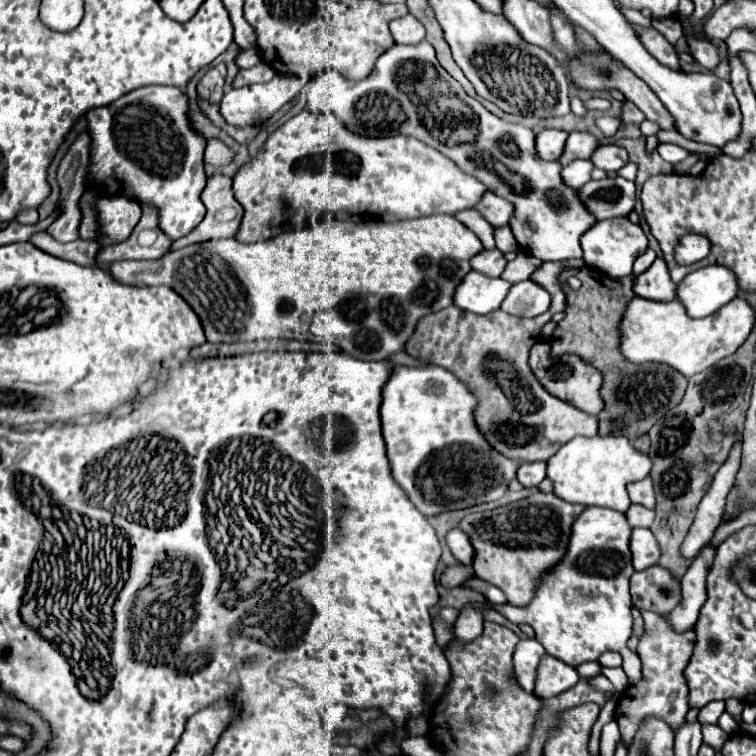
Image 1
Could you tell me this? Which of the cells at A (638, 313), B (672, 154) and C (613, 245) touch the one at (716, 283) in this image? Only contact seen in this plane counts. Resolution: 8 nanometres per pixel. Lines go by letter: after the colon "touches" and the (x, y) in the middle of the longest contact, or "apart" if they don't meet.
A: touches (707, 315)
B: apart
C: apart

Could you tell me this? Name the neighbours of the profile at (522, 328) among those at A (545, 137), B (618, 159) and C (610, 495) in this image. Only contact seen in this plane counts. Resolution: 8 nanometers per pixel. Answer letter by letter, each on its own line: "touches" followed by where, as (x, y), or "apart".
A: apart
B: apart
C: touches (568, 441)

